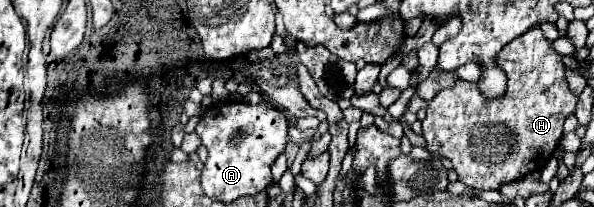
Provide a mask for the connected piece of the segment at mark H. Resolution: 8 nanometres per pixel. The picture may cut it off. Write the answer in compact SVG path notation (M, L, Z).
M540 25L526 31L522 37L510 41L500 51L498 59L500 69L504 69L508 77L504 97L486 99L482 97L482 91L478 91L476 83L460 79L452 89L440 91L438 97L428 103L428 115L422 121L422 135L428 141L428 149L434 155L442 153L444 157L448 157L462 183L484 191L498 191L506 183L518 181L528 173L540 171L558 147L564 119L574 113L578 103L578 95L574 95L568 87L566 65L562 63L562 55L552 49L552 43L542 35Z

